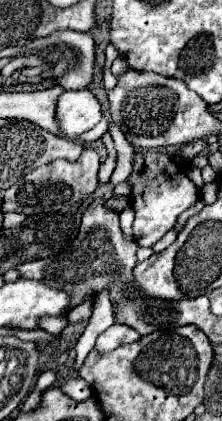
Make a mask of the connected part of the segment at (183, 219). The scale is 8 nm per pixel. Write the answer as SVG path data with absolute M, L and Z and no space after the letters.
M199 199L197 201L197 203L195 204L194 207L192 207L191 209L183 212L182 214L180 214L180 216L177 219L177 222L174 226L174 229L176 230L176 232L180 232L180 230L182 229L182 226L194 215L198 214L198 212L200 212L200 210L202 210L202 208L205 206L204 202Z

